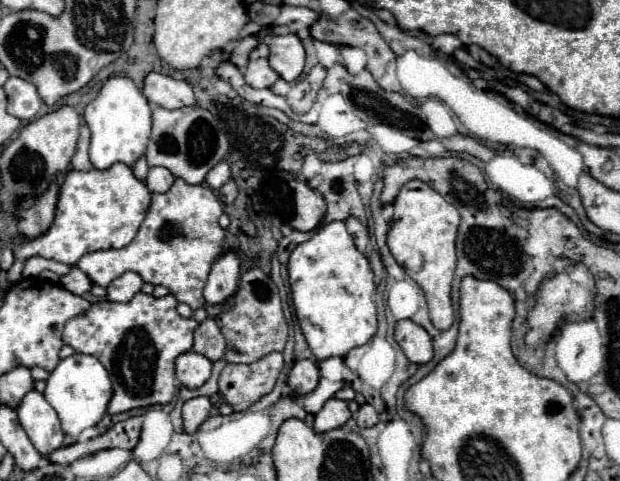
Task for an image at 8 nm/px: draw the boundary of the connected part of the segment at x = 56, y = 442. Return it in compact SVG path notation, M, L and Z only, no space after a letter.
M31 390L19 404L17 416L21 420L21 426L25 428L29 440L37 448L41 456L49 456L53 450L63 446L63 430L57 418L57 412L53 412L51 404L39 394L37 390Z

